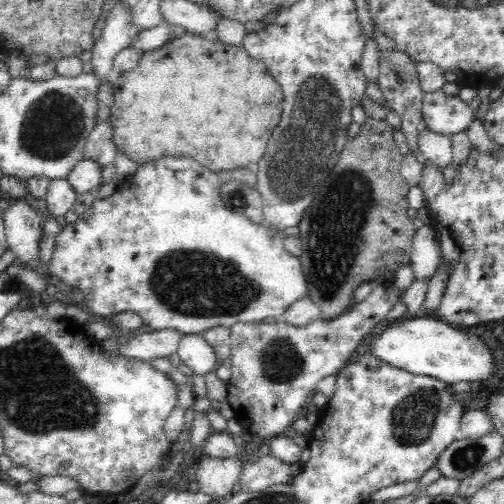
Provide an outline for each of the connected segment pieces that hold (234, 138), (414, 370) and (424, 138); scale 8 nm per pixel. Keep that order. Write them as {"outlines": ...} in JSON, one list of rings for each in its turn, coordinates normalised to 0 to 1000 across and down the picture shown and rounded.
{"outlines":[[[[351,58],[345,63],[345,71],[329,87],[321,87],[317,95],[284,101],[270,131],[234,151],[220,173],[224,194],[216,214],[218,228],[212,238],[222,248],[222,282],[228,288],[232,306],[246,306],[274,329],[294,325],[294,321],[310,321],[310,317],[321,313],[337,313],[337,310],[343,313],[349,313],[349,310],[377,310],[377,313],[385,313],[389,321],[405,325],[409,333],[417,333],[417,339],[429,345],[438,337],[458,343],[504,331],[522,313],[532,274],[536,274],[540,258],[548,254],[548,246],[556,242],[556,222],[560,222],[560,214],[556,214],[560,177],[524,125],[500,115],[482,91],[460,91],[435,79],[423,83],[363,58]]],[[[869,631],[788,635],[734,675],[726,700],[778,730],[806,734],[817,746],[857,748],[889,764],[972,752],[984,734],[980,702],[960,677]]],[[[845,256],[831,258],[833,302],[857,329],[885,335],[897,321],[897,286],[891,270]]]]}

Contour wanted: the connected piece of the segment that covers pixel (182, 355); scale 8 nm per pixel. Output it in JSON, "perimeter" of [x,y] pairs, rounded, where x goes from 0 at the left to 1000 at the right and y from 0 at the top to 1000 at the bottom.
{"perimeter":[[[401,663],[365,665],[355,679],[351,702],[359,722],[373,726],[385,744],[407,744],[429,732],[429,704]]]}

